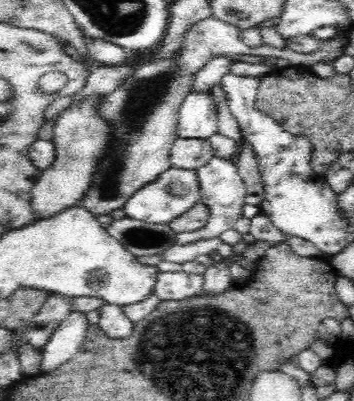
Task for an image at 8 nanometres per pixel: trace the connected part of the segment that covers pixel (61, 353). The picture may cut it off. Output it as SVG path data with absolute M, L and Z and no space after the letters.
M71 312L64 318L42 349L40 371L43 373L54 371L66 361L70 361L80 349L89 327L84 312Z

